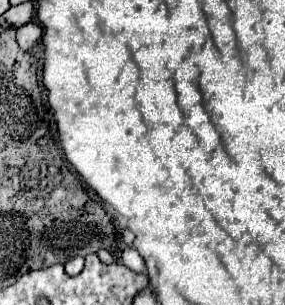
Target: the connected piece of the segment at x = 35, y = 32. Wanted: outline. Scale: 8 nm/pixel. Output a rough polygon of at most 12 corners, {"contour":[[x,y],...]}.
{"contour":[[36,21],[18,27],[16,37],[22,49],[32,49],[42,39]]}

